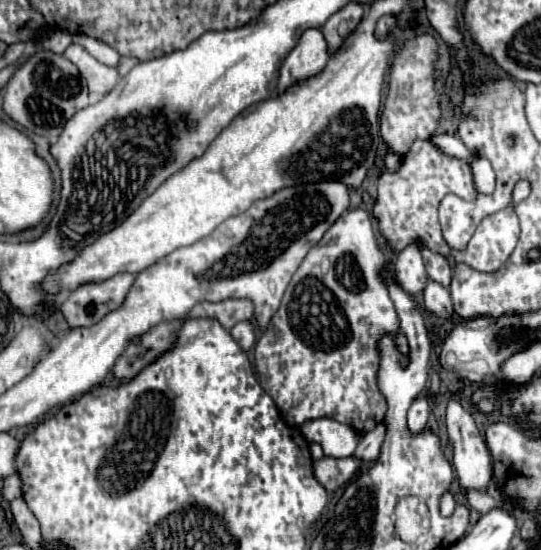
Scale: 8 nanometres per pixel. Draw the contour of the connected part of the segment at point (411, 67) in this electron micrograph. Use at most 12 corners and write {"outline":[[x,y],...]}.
{"outline":[[413,37],[393,59],[381,135],[405,155],[439,119],[437,43]]}

